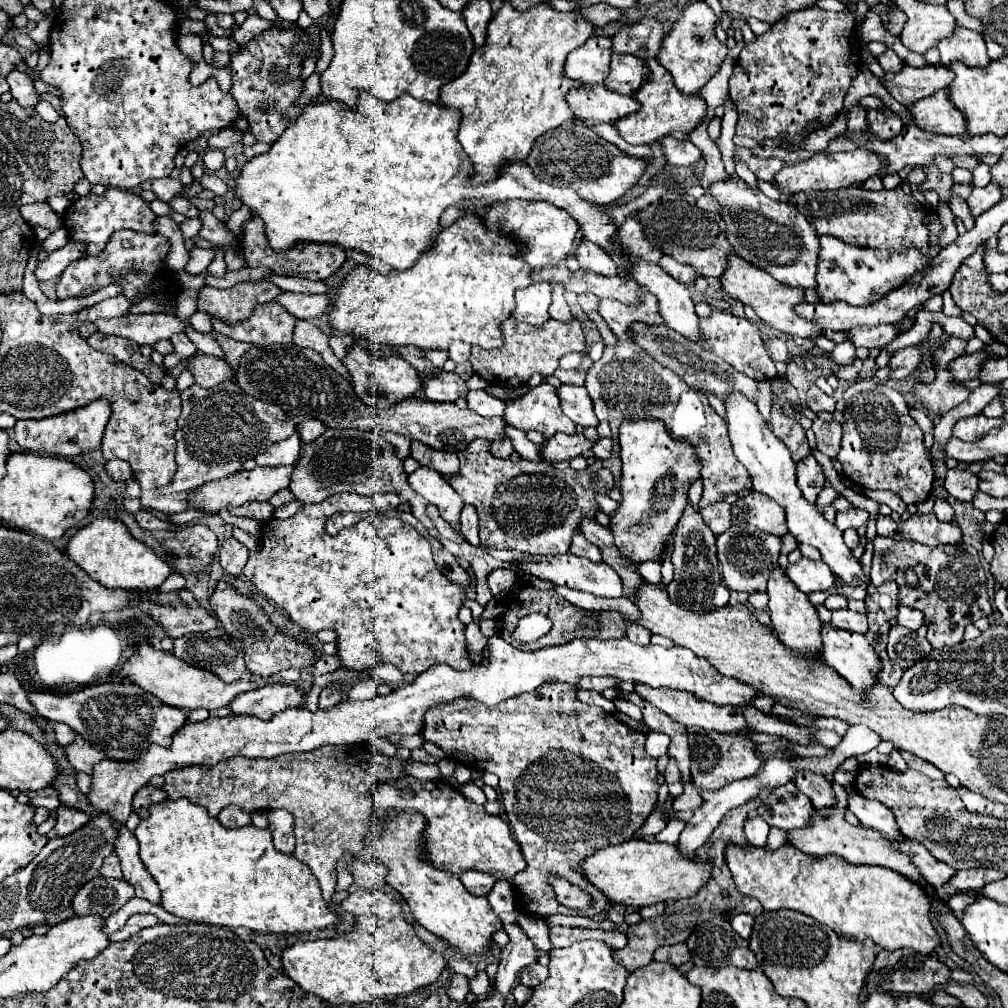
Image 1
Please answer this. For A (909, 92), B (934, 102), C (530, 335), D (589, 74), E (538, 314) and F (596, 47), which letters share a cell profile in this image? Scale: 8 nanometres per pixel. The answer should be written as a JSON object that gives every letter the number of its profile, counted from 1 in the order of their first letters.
{"A":1,"B":2,"C":3,"D":4,"E":5,"F":4}

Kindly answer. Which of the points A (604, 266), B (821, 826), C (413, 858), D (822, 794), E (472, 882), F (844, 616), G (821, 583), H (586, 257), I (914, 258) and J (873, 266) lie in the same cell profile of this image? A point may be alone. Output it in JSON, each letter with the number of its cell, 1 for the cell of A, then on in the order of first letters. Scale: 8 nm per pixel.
{"A":1,"B":2,"C":3,"D":4,"E":5,"F":6,"G":7,"H":1,"I":8,"J":8}

